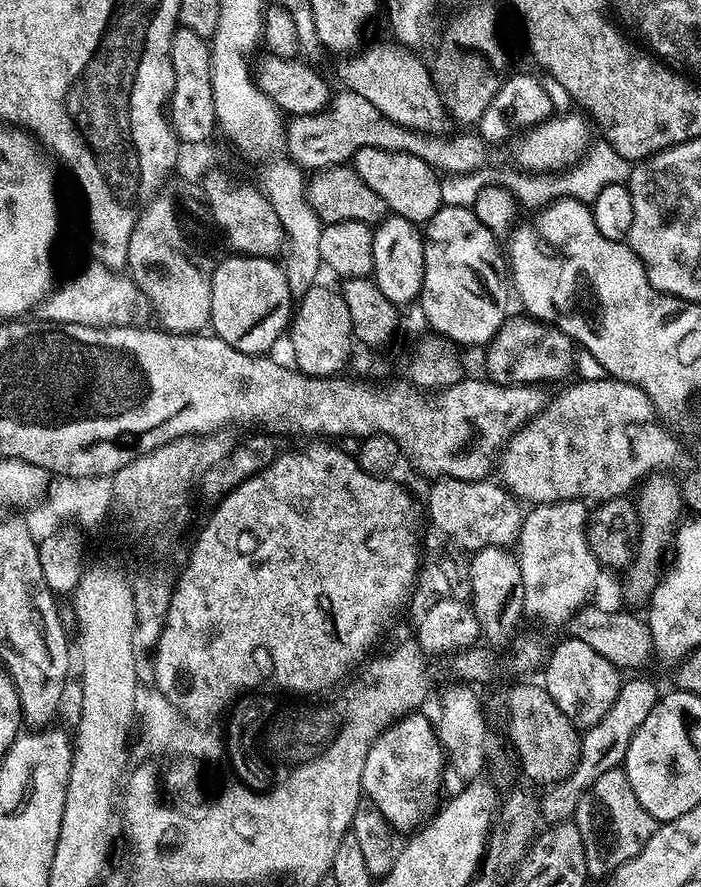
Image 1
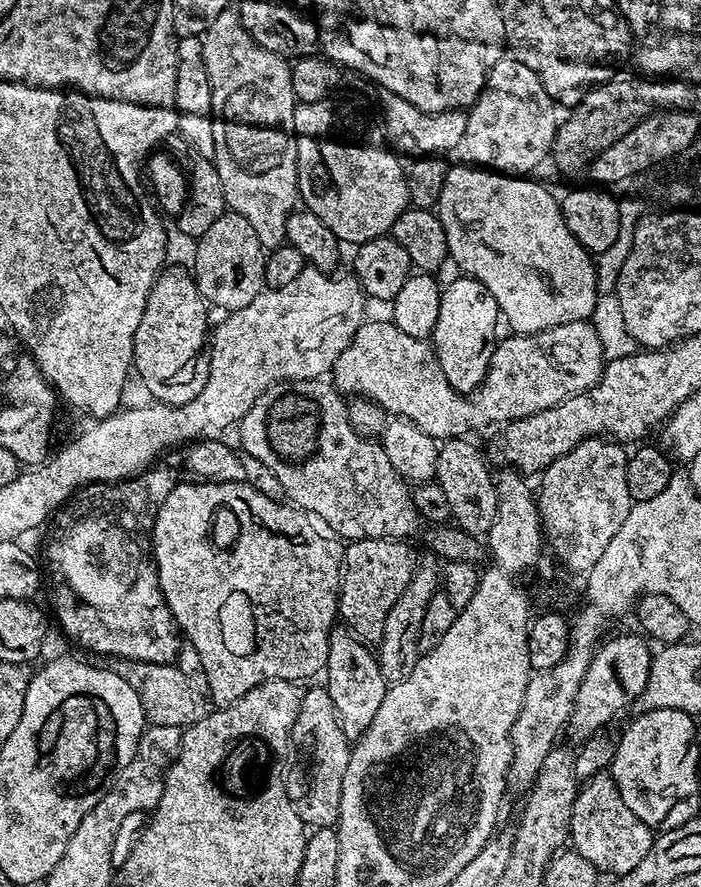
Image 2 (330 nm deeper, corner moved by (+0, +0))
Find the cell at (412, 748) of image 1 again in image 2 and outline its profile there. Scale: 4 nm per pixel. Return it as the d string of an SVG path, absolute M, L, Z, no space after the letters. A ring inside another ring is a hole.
M333 627L326 669L326 687L334 702L334 710L338 714L342 730L352 742L359 740L370 726L370 722L374 722L374 714L378 714L378 706L382 706L382 698L386 698L390 687L380 669L379 659L368 652L371 652L369 645L357 640L347 627Z

